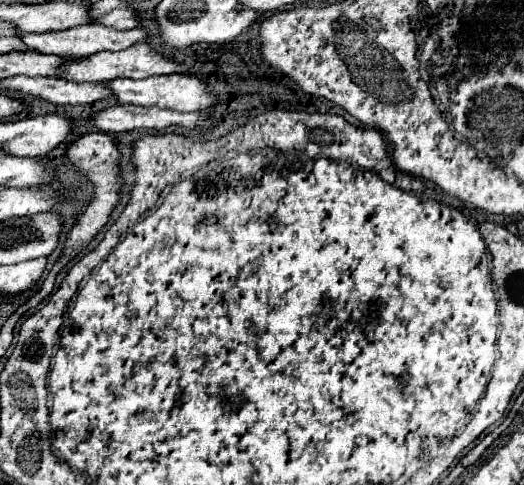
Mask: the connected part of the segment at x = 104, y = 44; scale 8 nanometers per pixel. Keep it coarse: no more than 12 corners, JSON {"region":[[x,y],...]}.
{"region":[[81,25],[61,33],[21,33],[39,53],[89,57],[121,51],[149,35]]}

